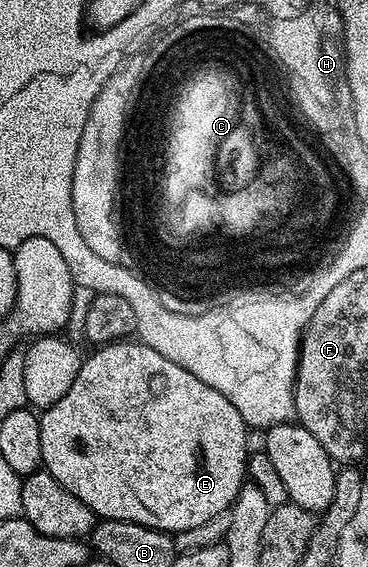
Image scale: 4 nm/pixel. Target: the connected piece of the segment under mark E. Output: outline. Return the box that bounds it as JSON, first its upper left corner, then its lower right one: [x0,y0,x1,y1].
[40,342,251,534]

